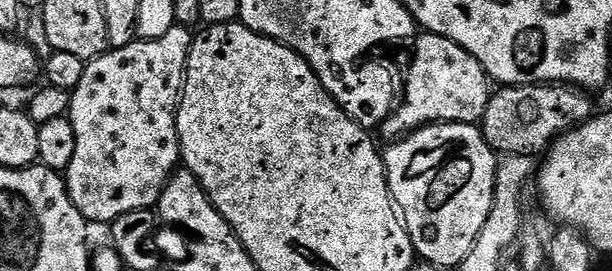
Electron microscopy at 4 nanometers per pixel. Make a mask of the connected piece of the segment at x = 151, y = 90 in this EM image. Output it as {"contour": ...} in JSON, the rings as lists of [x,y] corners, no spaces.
{"contour":[[[178,25],[171,29],[171,33],[167,33],[167,37],[143,39],[126,47],[115,47],[106,51],[98,59],[86,62],[83,81],[79,81],[77,88],[71,92],[72,99],[67,112],[67,118],[75,125],[75,157],[71,157],[71,165],[67,172],[67,186],[75,209],[79,209],[81,216],[90,224],[111,225],[116,219],[123,217],[123,213],[156,208],[167,181],[178,168],[181,157],[181,142],[177,139],[177,105],[181,98],[181,89],[185,85],[185,66],[193,40],[194,36],[191,34],[190,28]]]}

